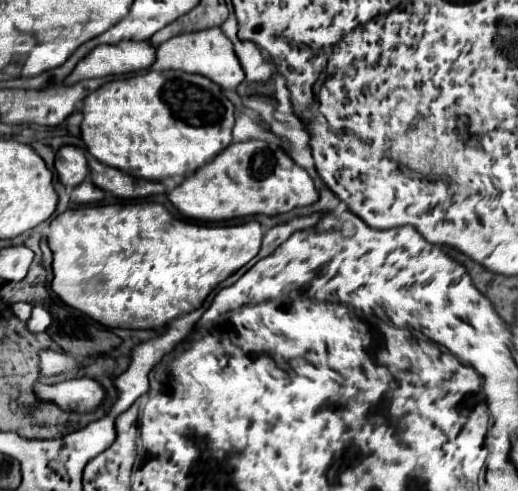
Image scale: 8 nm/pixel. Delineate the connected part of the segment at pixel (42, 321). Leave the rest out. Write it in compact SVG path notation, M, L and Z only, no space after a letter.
M34 306L34 310L32 310L32 316L28 318L28 322L26 322L26 328L30 330L30 332L44 332L48 326L50 326L50 314L42 308L42 306Z

